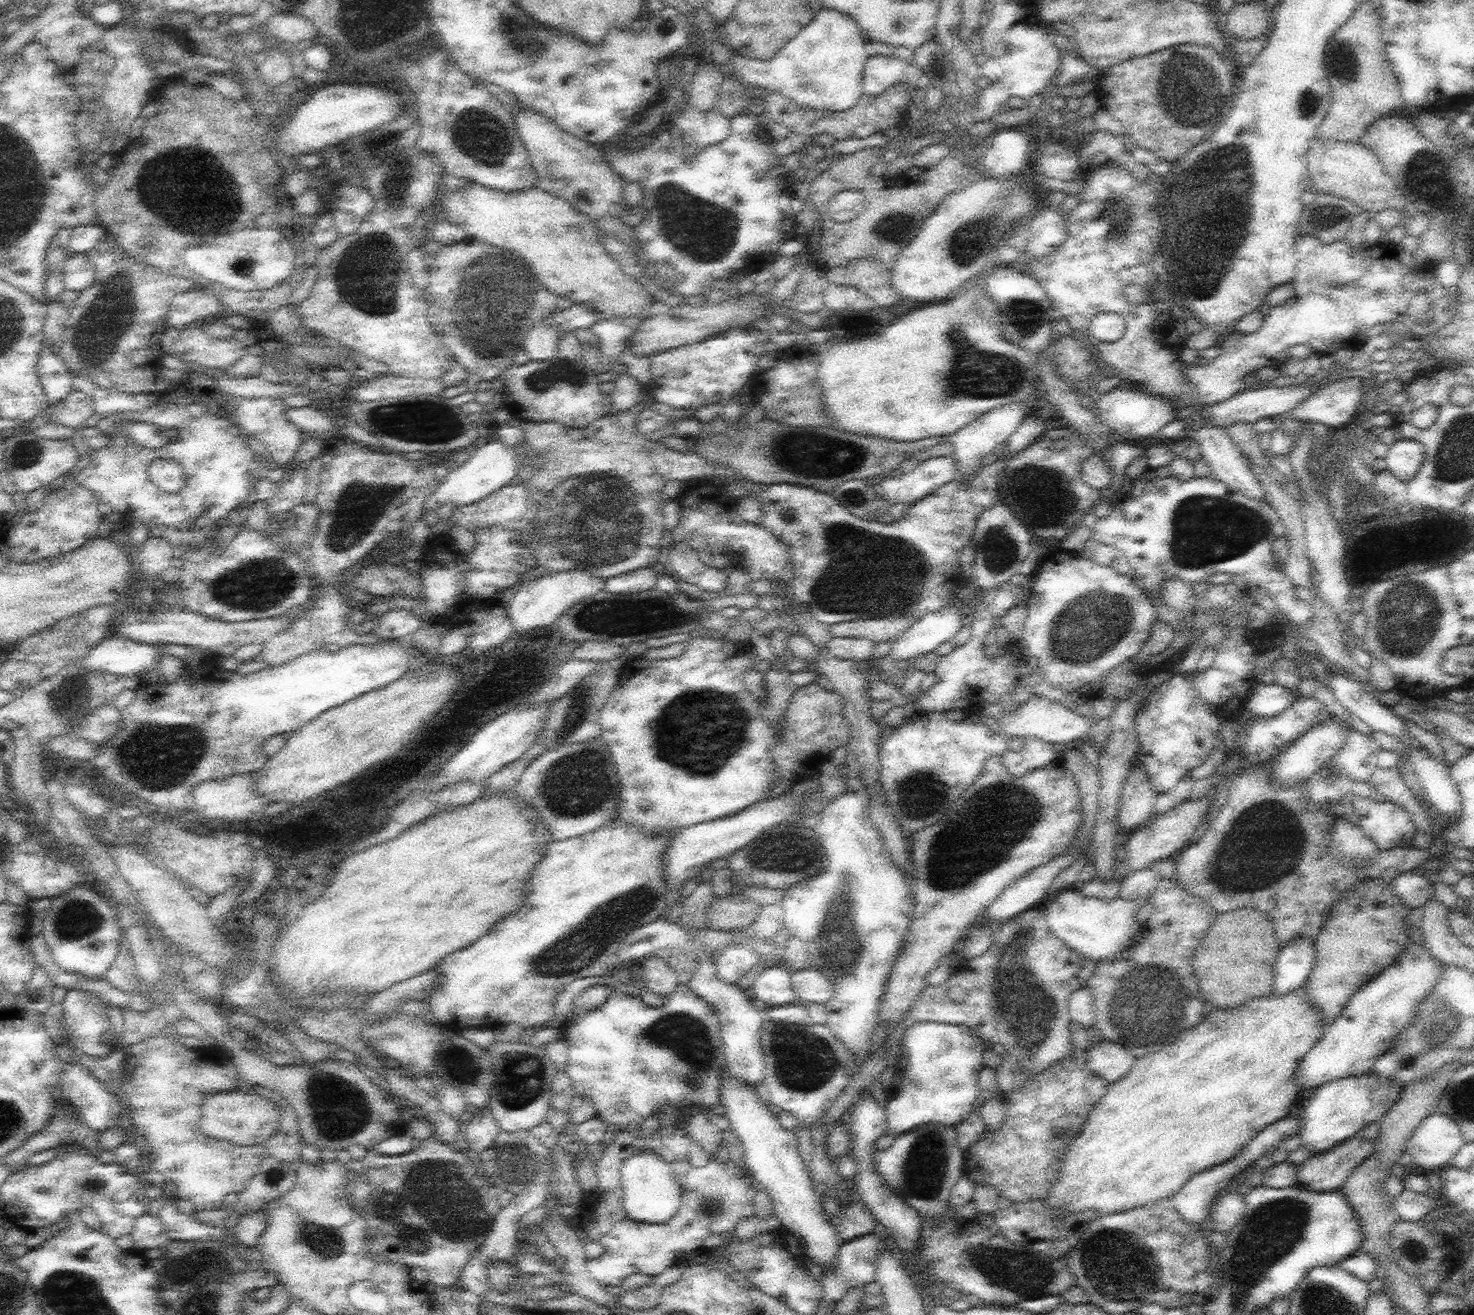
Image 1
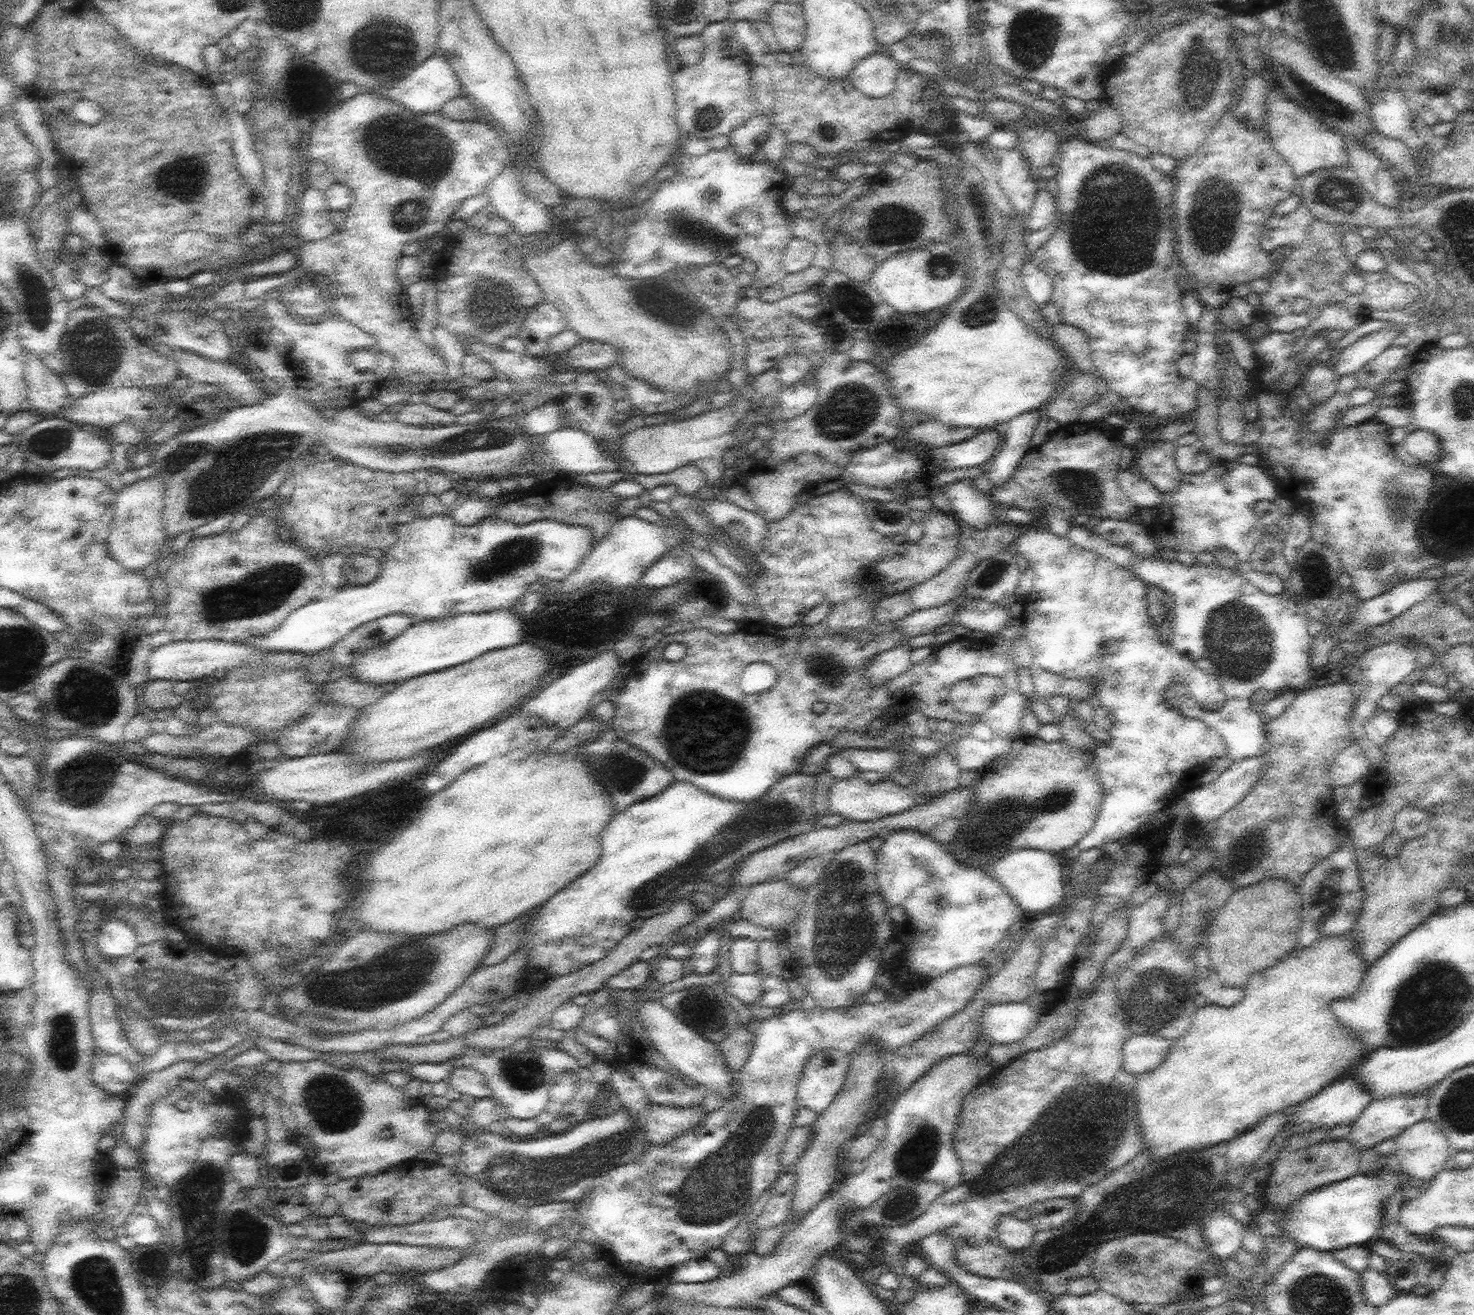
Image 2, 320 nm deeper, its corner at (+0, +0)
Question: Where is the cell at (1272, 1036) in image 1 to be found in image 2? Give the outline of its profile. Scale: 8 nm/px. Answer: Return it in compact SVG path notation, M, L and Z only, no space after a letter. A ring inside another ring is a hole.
M1352 932L1346 935L1332 935L1318 939L1311 947L1302 950L1294 950L1282 959L1276 966L1259 973L1252 973L1250 980L1244 987L1244 999L1239 1004L1232 1007L1220 1007L1208 1003L1208 1006L1199 1008L1194 1014L1190 1030L1173 1042L1164 1062L1156 1070L1142 1073L1138 1077L1136 1086L1136 1100L1138 1100L1138 1110L1140 1110L1139 1129L1143 1134L1145 1149L1152 1150L1152 1158L1168 1158L1172 1154L1188 1152L1188 1150L1202 1150L1221 1142L1232 1141L1237 1136L1242 1136L1245 1132L1252 1130L1260 1124L1266 1117L1287 1109L1290 1105L1298 1105L1330 1086L1333 1082L1348 1075L1357 1065L1359 1065L1371 1052L1369 1046L1365 1045L1352 1031L1343 1027L1343 1022L1334 1014L1332 1005L1341 999L1351 998L1357 992L1360 983L1369 972L1371 964L1357 950L1359 944L1352 937Z

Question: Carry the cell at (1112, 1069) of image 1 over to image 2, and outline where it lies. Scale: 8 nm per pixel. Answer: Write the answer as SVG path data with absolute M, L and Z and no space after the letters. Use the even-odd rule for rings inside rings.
M1132 1035L1123 1046L1123 1065L1135 1077L1156 1070L1164 1062L1173 1042L1156 1035Z

